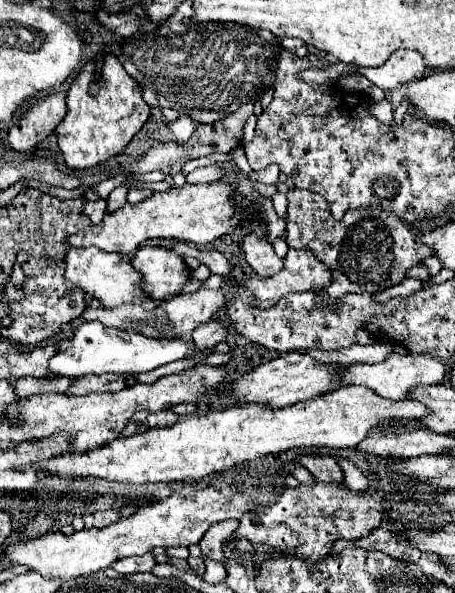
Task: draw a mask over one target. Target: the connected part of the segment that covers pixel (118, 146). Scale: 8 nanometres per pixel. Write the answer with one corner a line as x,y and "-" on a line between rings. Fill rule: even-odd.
108,53
102,59
100,77
96,77
96,61
88,61
84,67
80,67
66,99
68,113
64,121
58,125
56,135
58,147
70,169
88,169
118,155
150,117
150,107
142,99
138,83
124,71
122,63
112,53
-
92,79
100,79
100,89
96,95
88,93

